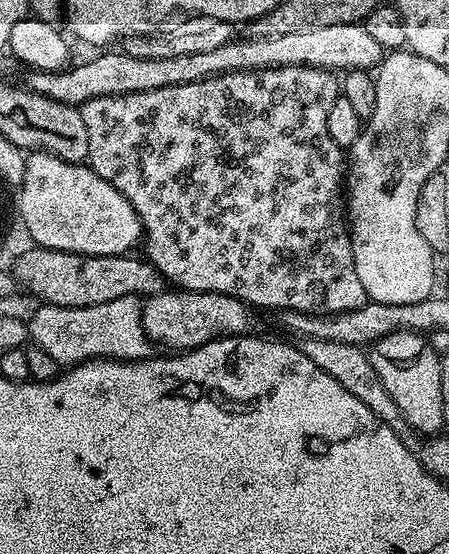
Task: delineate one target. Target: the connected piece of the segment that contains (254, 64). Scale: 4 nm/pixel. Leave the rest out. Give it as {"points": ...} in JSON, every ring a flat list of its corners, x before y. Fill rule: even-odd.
{"points":[[340,23,339,25,315,27,308,31,296,31,295,33,283,33,279,37,263,37,255,39,245,38,247,41,236,38,232,43,219,45,219,49,211,49,211,53,164,53,152,59,149,55,105,55,109,53,97,53,94,59,86,63,70,66,63,71,33,71,26,79,24,86,30,91,51,97,60,103,66,103,75,108,80,108,82,103,95,97,107,97,108,95,130,95,131,93,143,93,153,89,163,89,171,85,187,85,195,81,210,79,223,73,232,71,262,71,268,67,286,67,287,65,299,65,325,70,350,71,350,70,372,70,380,66,384,59,385,49,377,41,372,40,362,24]]}

